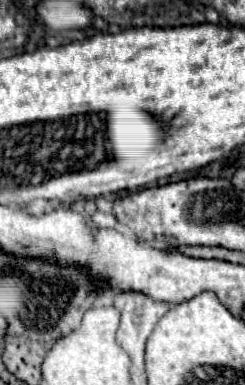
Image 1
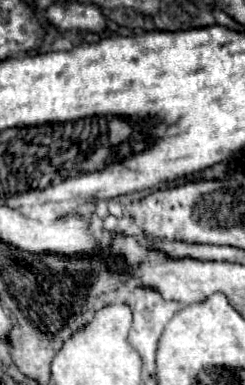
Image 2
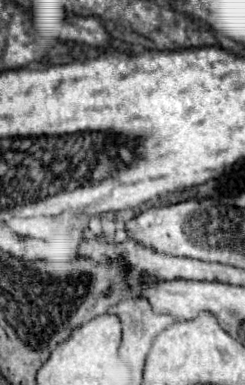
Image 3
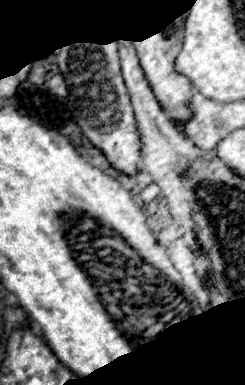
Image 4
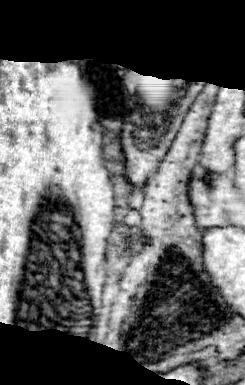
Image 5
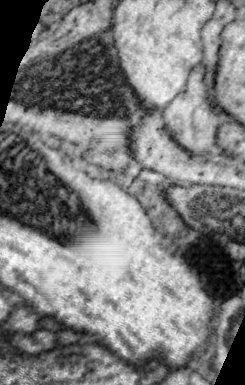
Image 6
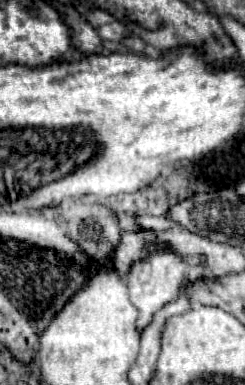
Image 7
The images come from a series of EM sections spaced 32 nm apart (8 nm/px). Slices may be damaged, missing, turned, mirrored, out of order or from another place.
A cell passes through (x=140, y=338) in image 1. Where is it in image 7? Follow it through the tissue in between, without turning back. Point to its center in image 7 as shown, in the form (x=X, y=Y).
(x=153, y=283)

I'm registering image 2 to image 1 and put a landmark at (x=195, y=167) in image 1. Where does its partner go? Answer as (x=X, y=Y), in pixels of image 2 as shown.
(x=204, y=167)

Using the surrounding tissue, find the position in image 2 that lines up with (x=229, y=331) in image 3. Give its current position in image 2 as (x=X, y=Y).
(x=241, y=313)

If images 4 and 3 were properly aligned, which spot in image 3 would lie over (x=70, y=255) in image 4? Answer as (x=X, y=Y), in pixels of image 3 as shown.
(x=94, y=131)

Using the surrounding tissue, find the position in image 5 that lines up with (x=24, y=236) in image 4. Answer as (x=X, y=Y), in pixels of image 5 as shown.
(x=7, y=173)

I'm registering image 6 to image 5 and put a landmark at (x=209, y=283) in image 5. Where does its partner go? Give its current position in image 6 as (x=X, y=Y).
(x=123, y=68)

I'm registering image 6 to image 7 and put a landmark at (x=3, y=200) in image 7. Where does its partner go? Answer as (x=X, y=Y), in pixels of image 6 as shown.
(x=19, y=140)

